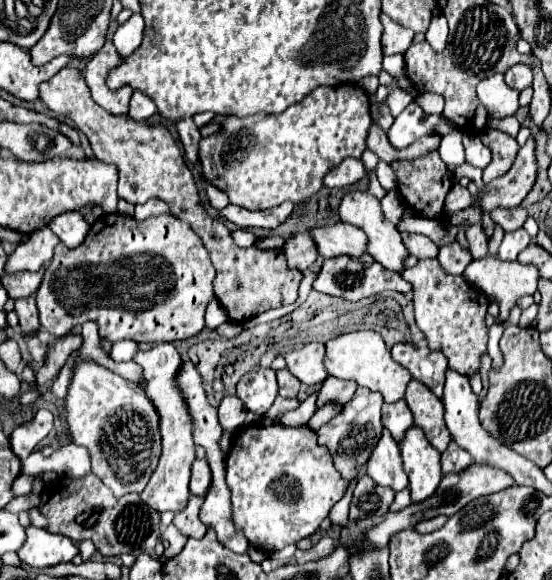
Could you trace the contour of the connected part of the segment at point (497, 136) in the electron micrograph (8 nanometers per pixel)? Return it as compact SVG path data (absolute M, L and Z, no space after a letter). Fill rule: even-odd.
M486 128L482 134L482 142L492 150L492 162L484 168L484 182L488 184L490 180L506 174L510 170L510 166L516 160L516 152L518 152L518 142L516 138L494 130L494 128Z

